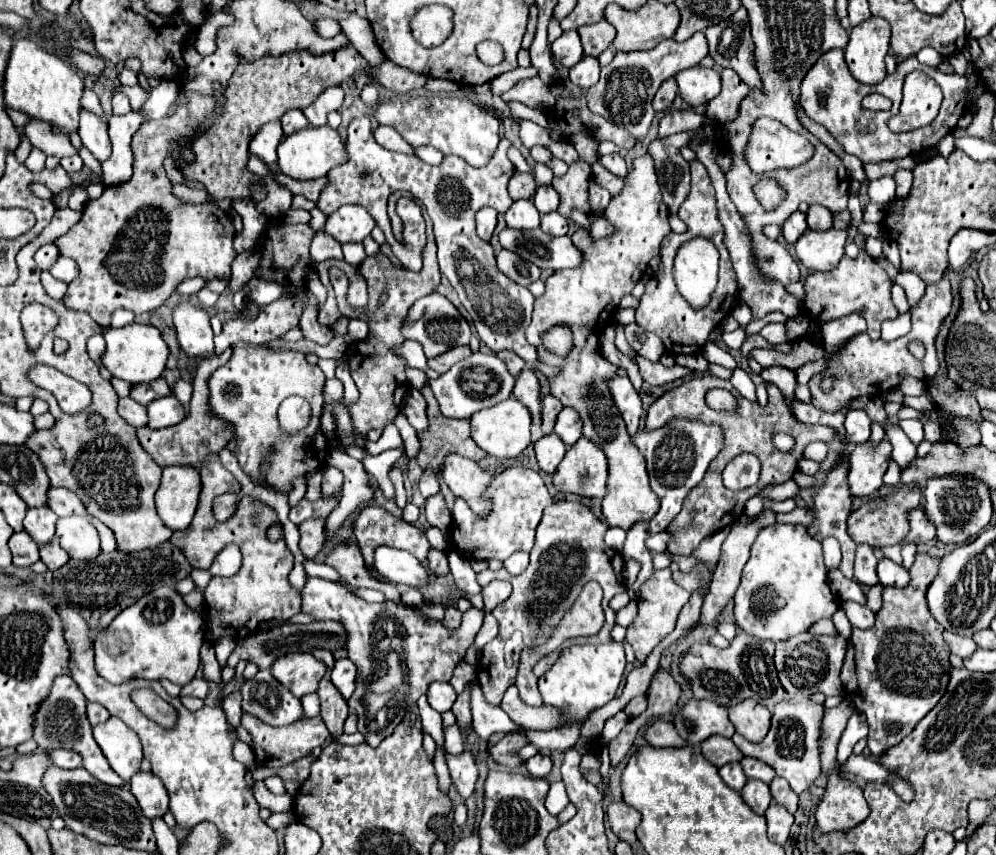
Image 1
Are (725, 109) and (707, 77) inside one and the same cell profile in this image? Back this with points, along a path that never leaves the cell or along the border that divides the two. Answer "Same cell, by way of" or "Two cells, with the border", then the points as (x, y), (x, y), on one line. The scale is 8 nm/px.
Two cells, with the border (703, 108), (705, 105), (708, 105), (710, 103), (710, 100), (713, 100), (714, 98), (717, 98), (720, 95), (722, 89), (720, 70)

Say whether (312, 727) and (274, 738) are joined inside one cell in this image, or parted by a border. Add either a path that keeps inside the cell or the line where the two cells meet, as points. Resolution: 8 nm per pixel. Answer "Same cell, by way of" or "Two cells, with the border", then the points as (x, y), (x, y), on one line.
Same cell, by way of (293, 733)

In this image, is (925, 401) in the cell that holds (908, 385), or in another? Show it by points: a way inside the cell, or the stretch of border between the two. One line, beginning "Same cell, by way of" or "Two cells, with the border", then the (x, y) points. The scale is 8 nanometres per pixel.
Two cells, with the border (905, 396), (917, 396), (922, 394), (922, 392), (925, 392), (927, 389)

